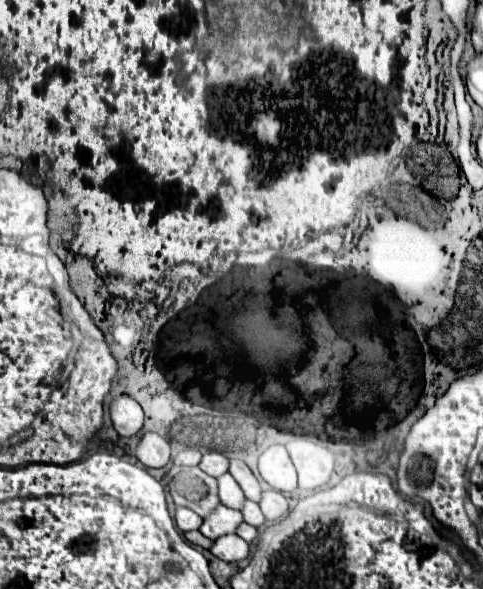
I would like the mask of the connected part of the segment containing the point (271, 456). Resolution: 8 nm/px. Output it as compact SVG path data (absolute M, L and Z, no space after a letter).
M270 446L258 458L260 476L276 490L288 492L296 488L296 470L284 446Z

